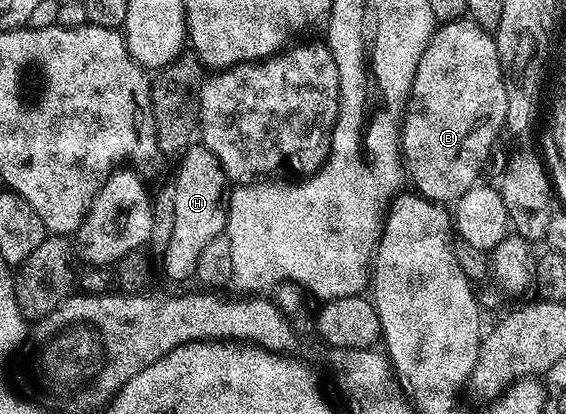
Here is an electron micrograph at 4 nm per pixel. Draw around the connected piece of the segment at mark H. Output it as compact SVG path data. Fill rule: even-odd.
M194 143L179 154L180 166L172 181L175 188L175 224L171 232L170 245L162 258L164 273L172 281L192 281L196 276L198 258L202 256L202 247L210 239L221 236L228 223L226 208L226 190L229 177L224 173L222 163L203 143Z

